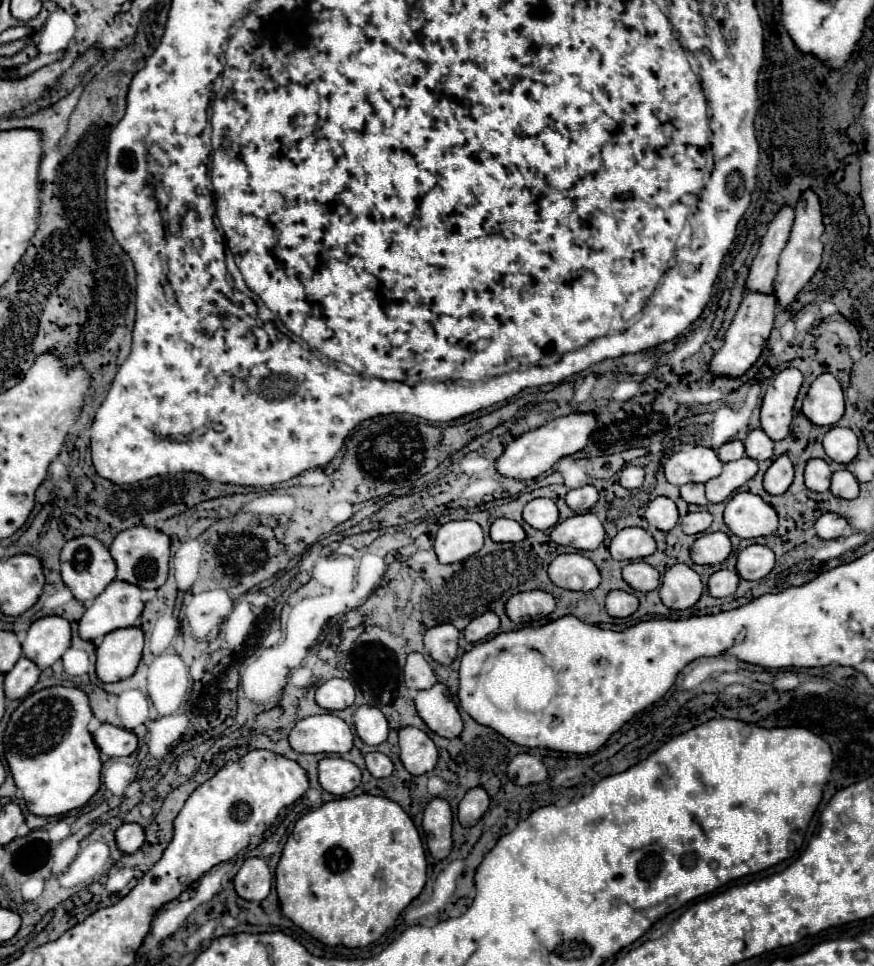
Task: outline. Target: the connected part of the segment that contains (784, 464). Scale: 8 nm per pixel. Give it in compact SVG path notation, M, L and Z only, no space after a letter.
M786 454L778 456L764 474L764 490L768 494L784 494L784 490L788 490L788 486L792 484L792 474L794 468L788 456Z

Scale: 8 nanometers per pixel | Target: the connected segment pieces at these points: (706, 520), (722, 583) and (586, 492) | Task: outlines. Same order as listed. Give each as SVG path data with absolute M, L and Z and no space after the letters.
M704 510L686 514L682 518L682 530L686 534L702 534L702 532L706 532L710 528L710 524L712 524L712 514L708 514Z
M718 570L710 576L710 582L708 582L708 590L710 590L710 596L714 598L724 598L724 596L732 596L738 588L738 582L740 582L740 576L732 570Z
M592 484L574 488L574 490L570 490L570 492L566 494L566 504L568 504L572 510L576 510L576 512L590 510L596 502L598 502L598 490L596 490Z

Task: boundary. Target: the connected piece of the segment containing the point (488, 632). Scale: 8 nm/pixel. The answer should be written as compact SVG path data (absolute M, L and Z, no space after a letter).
M484 612L480 618L474 618L466 630L464 630L464 638L472 644L476 642L482 642L482 640L488 640L490 636L494 636L498 632L498 626L500 626L500 618L492 612Z

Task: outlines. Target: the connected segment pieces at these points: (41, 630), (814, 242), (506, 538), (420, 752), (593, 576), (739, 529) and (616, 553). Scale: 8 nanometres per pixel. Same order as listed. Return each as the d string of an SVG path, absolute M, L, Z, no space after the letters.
M46 616L30 626L26 640L22 642L22 652L40 670L46 670L68 650L70 636L68 620L60 616Z
M806 190L796 206L796 218L792 226L792 234L788 240L788 246L780 254L780 264L778 264L778 276L774 280L774 296L778 300L780 308L788 308L796 294L810 282L810 278L816 274L822 258L822 236L824 224L822 224L822 214L820 214L820 202L816 202L816 194L812 190Z
M498 518L494 520L492 528L490 528L490 538L494 542L520 542L524 540L524 530L518 522L508 520L508 518Z
M402 728L400 736L400 760L412 776L422 776L434 770L438 762L438 750L430 736L418 728Z
M562 554L548 566L550 580L566 590L590 592L600 584L600 572L596 564L582 554Z
M738 492L724 508L724 522L732 534L748 540L772 534L778 528L778 514L760 496Z
M624 528L610 542L614 560L640 560L656 552L654 538L642 528Z

